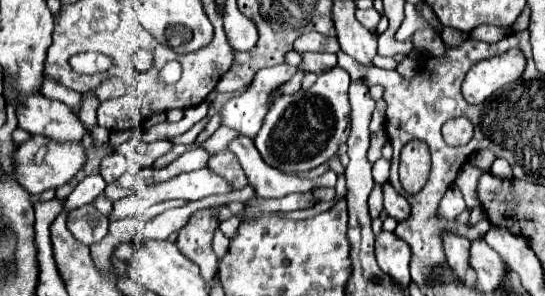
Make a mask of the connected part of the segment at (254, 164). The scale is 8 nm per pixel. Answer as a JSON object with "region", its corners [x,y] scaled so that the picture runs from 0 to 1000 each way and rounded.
{"region":[[[437,463],[422,483],[418,497],[426,517],[433,517],[455,625],[466,639],[470,666],[481,672],[499,672],[499,666],[521,666],[528,652],[569,652],[587,632],[613,632],[617,625],[617,584],[598,578],[583,605],[554,605],[543,591],[525,591],[514,584],[510,571],[488,557],[466,497],[466,476],[455,463]]]}

